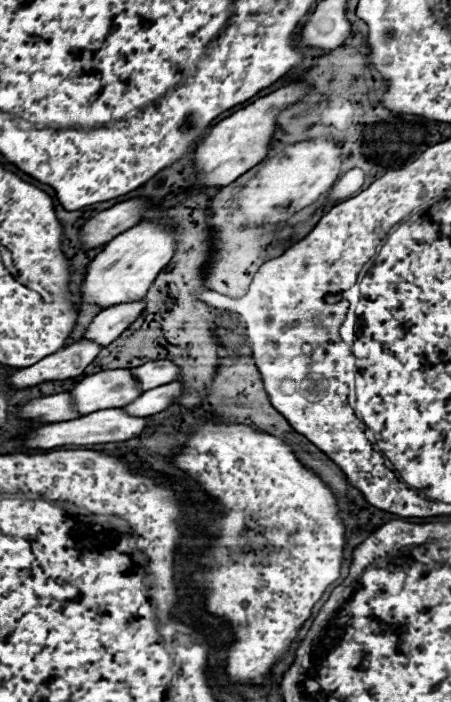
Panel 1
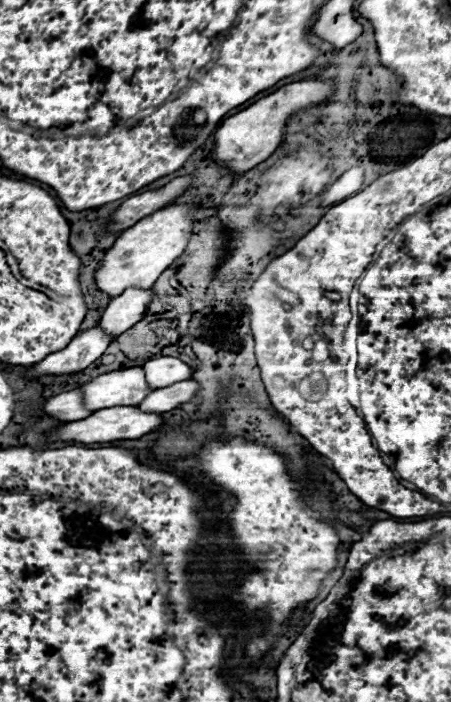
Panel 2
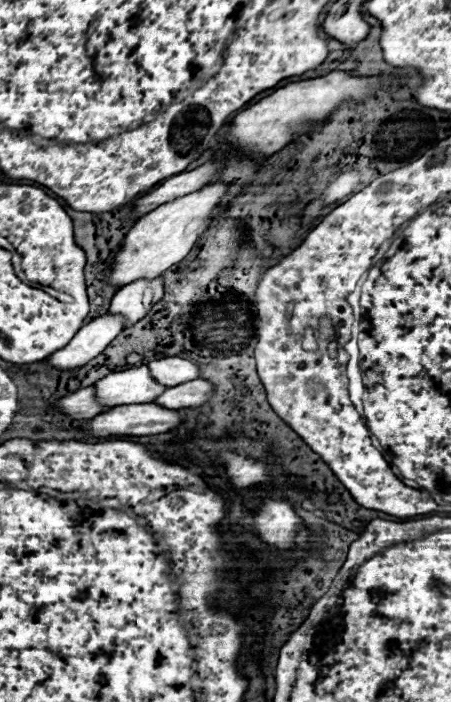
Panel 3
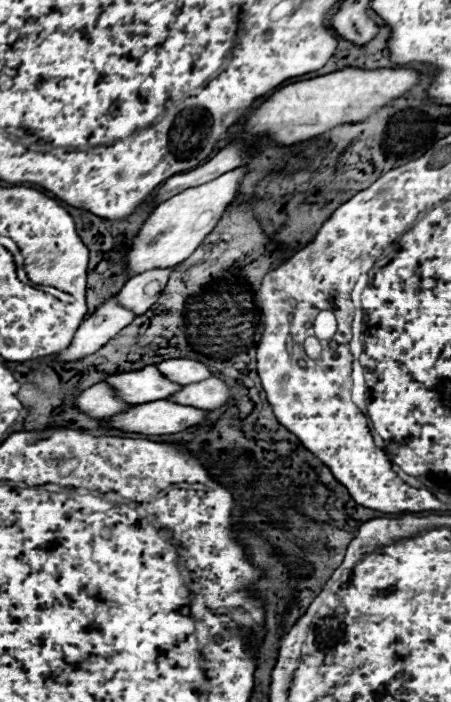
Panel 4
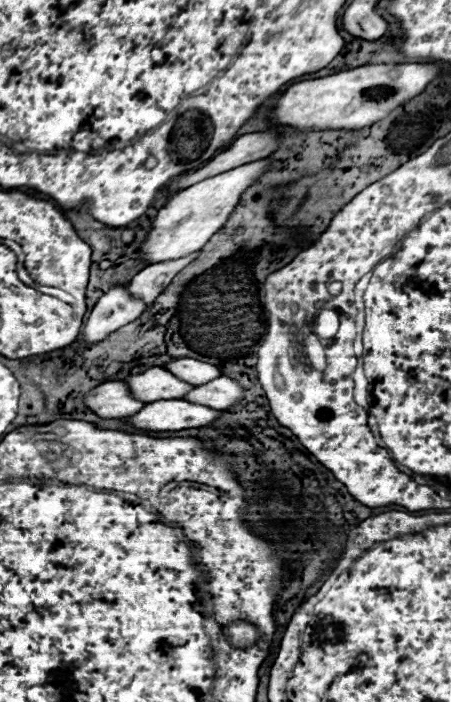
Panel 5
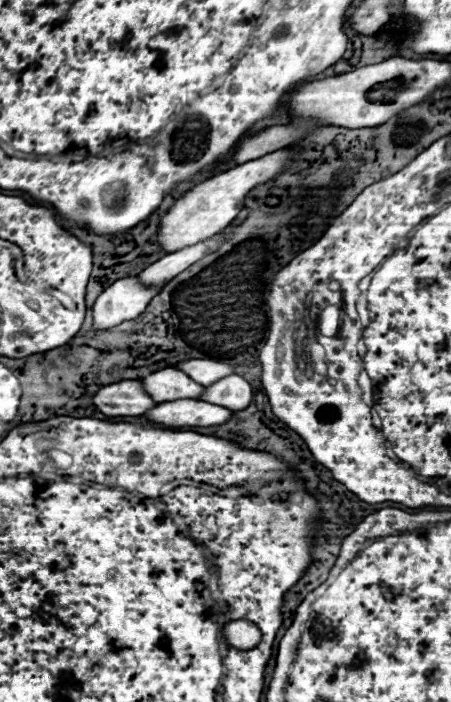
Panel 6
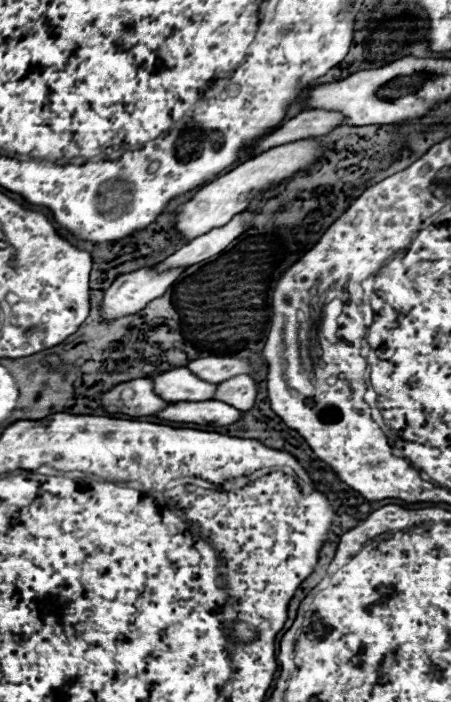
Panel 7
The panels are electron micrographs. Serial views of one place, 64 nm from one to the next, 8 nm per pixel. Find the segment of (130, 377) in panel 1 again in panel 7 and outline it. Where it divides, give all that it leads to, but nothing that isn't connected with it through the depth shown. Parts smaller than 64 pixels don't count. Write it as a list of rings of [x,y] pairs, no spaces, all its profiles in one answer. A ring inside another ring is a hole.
[[[188,368],[168,370],[160,376],[154,376],[152,380],[156,394],[168,402],[180,402],[182,398],[192,398],[192,402],[196,402],[200,398],[212,398],[212,394],[216,394],[216,384],[208,384],[196,378],[196,374],[192,374]]]

